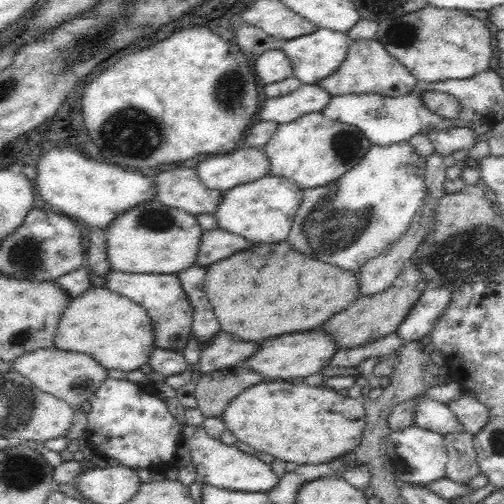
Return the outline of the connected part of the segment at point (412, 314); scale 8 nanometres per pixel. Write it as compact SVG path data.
M437 286L424 290L395 333L404 341L419 341L433 329L436 319L449 307L451 292Z

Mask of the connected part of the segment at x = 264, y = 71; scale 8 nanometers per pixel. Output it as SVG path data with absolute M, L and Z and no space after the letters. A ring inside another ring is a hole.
M272 49L260 54L252 66L256 66L256 76L264 84L280 82L293 75L292 63L282 49Z

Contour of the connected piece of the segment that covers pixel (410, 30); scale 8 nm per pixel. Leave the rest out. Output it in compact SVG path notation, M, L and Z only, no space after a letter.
M426 6L418 12L377 23L375 38L418 81L438 82L470 78L490 68L490 58L494 54L492 32L486 21L462 12L464 11Z

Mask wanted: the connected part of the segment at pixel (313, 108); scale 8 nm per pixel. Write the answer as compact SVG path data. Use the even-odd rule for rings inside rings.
M302 84L300 88L287 95L267 98L258 116L261 121L284 124L300 118L303 114L322 112L330 99L331 94L319 84Z

